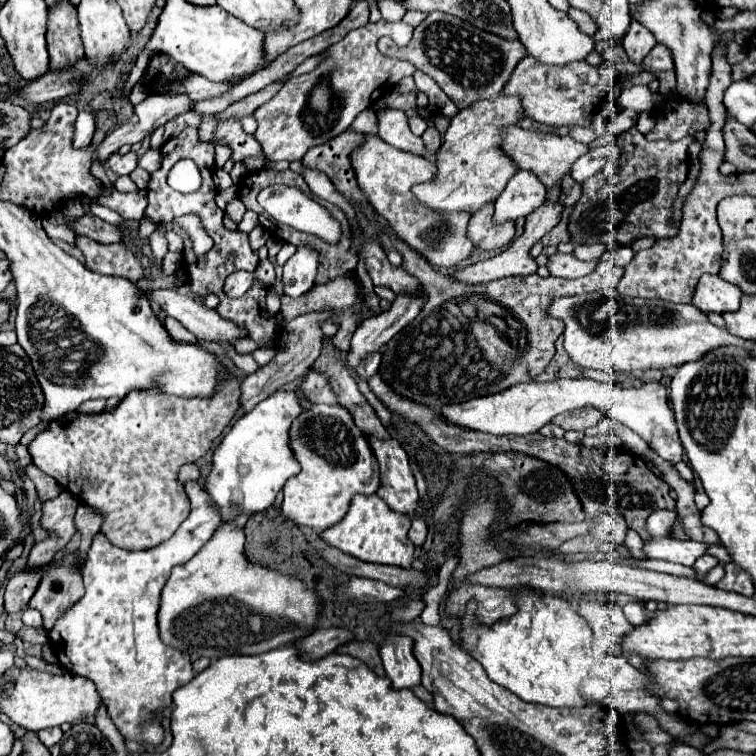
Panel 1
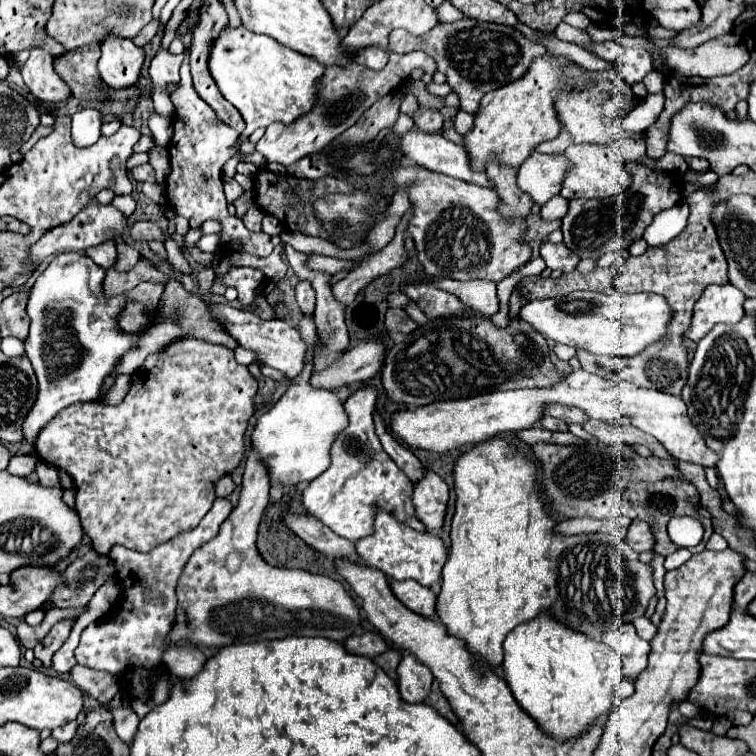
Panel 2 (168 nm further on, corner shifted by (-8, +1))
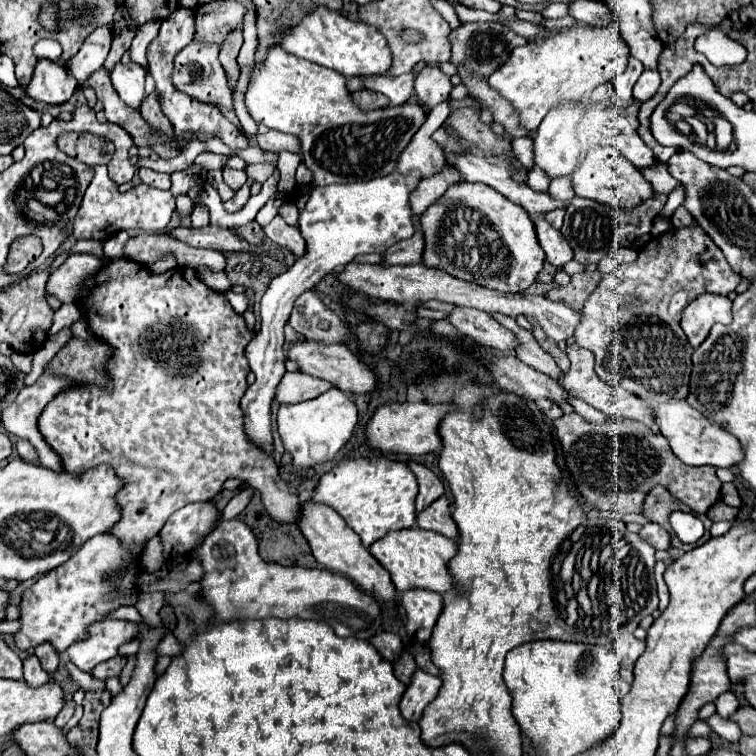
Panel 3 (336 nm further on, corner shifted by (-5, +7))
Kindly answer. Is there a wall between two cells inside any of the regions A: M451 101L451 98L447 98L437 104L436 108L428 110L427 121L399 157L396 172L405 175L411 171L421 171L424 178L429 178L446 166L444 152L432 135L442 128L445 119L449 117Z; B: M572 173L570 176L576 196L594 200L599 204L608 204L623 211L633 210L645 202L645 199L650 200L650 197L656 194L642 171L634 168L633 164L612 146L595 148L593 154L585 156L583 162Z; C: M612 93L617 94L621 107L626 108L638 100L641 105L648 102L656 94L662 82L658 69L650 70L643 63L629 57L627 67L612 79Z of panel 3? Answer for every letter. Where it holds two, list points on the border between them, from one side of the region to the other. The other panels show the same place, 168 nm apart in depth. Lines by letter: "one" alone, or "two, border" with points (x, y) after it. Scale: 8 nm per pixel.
A: one
B: one
C: two, border (646, 69), (638, 76), (631, 89), (634, 99)

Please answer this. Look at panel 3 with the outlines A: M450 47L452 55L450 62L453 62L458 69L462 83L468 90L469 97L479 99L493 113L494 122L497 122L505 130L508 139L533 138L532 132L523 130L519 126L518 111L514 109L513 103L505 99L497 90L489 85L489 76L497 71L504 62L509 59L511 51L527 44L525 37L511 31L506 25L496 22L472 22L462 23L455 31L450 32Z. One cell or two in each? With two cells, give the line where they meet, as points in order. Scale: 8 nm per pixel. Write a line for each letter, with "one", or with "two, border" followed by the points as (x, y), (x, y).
A: one

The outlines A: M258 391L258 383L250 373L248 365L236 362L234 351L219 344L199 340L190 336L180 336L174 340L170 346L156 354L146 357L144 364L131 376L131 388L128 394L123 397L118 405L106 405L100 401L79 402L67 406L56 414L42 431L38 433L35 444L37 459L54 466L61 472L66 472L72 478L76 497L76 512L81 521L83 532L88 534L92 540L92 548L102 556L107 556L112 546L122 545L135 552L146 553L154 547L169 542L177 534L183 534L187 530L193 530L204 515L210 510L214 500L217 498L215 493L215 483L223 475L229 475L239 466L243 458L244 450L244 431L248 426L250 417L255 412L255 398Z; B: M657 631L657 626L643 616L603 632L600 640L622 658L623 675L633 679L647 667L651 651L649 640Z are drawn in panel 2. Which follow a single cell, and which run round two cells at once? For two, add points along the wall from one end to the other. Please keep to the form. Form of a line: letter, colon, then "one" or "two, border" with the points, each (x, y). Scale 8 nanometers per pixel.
A: one
B: two, border (631, 622), (635, 627), (635, 631), (648, 641)

